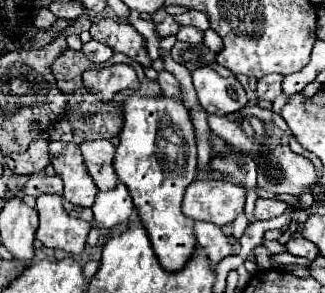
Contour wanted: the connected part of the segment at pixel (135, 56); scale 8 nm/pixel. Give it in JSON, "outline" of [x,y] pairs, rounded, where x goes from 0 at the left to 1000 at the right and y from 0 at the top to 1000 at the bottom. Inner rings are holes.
{"outline":[[[308,65],[283,78],[283,133],[332,154],[351,181],[382,181],[437,229],[462,229],[468,208],[443,167],[443,126],[394,78],[363,78],[351,65]]]}

